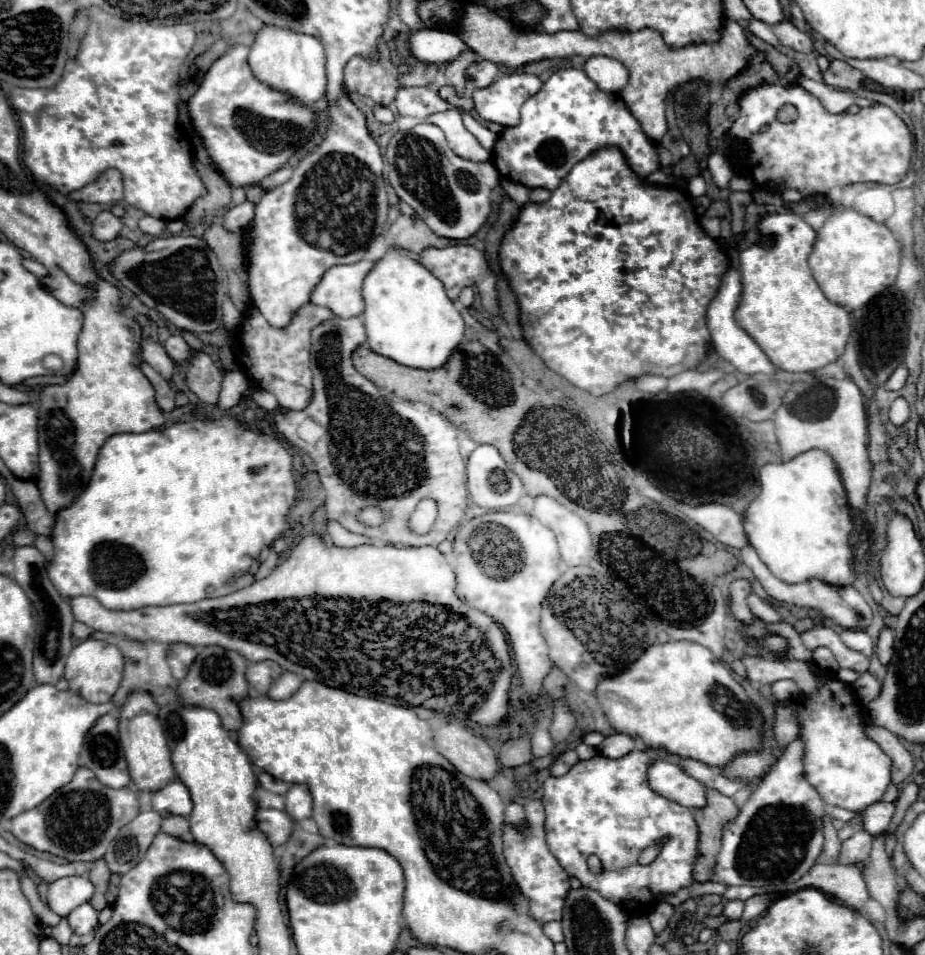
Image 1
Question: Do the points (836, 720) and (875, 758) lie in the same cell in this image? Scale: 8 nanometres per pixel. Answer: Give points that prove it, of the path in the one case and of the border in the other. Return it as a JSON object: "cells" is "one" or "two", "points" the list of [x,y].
{"cells":"one","points":[[871,762]]}

